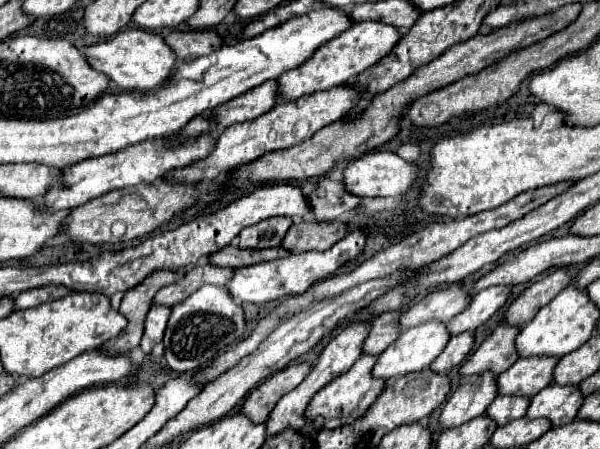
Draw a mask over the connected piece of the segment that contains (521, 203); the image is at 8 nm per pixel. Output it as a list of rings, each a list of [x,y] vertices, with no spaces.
[[[567,181],[567,183],[555,183],[555,185],[539,187],[539,189],[533,189],[533,191],[525,191],[525,193],[517,195],[515,199],[507,201],[505,205],[501,205],[501,207],[497,207],[497,209],[483,211],[483,213],[477,213],[477,215],[471,215],[471,217],[463,217],[463,219],[455,219],[455,221],[447,221],[447,223],[433,223],[433,225],[429,225],[429,227],[425,227],[425,229],[421,229],[421,231],[417,231],[417,233],[413,233],[413,235],[401,239],[399,243],[395,243],[395,245],[391,245],[391,247],[379,251],[379,253],[373,255],[369,261],[361,263],[355,271],[345,273],[345,275],[335,275],[335,277],[331,277],[331,279],[319,283],[317,287],[311,287],[305,295],[283,301],[283,303],[281,303],[277,309],[273,309],[263,321],[259,321],[259,325],[255,327],[255,331],[253,331],[247,339],[243,339],[241,343],[233,345],[227,353],[223,353],[219,359],[215,359],[211,367],[199,371],[199,373],[195,375],[195,379],[201,381],[201,383],[209,383],[209,381],[217,379],[219,375],[223,375],[225,371],[229,371],[231,367],[235,367],[243,355],[249,355],[251,351],[255,351],[255,347],[259,347],[259,343],[261,343],[263,339],[267,339],[267,335],[269,335],[283,319],[287,319],[287,317],[291,317],[291,315],[295,315],[295,313],[307,309],[309,305],[321,301],[321,299],[325,299],[325,297],[339,295],[341,291],[347,291],[347,289],[351,289],[351,287],[355,287],[355,285],[359,285],[359,283],[365,283],[365,281],[369,281],[369,279],[377,279],[377,277],[383,277],[383,275],[391,275],[391,273],[395,273],[397,269],[423,267],[423,265],[429,265],[429,263],[433,263],[433,261],[439,261],[441,257],[447,257],[447,255],[453,253],[457,247],[461,247],[465,241],[469,241],[471,237],[481,235],[481,233],[491,231],[491,229],[501,229],[501,227],[505,227],[505,225],[509,225],[509,223],[513,223],[513,221],[525,217],[529,211],[533,211],[533,209],[545,205],[549,199],[553,199],[553,197],[565,193],[571,185],[573,185],[573,181]]]

